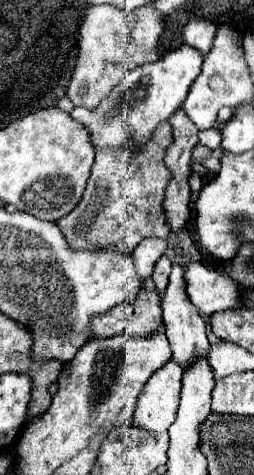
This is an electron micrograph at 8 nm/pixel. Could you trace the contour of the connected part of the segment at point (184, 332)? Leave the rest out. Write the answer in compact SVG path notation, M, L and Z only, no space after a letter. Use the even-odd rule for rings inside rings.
M173 266L167 290L163 294L163 320L165 320L165 334L169 338L171 344L171 352L173 352L173 360L181 364L183 370L187 370L193 364L193 358L197 358L199 354L209 354L211 346L207 340L207 328L205 328L205 320L199 314L199 310L189 302L187 292L185 292L185 282L183 282L183 268L181 266Z

